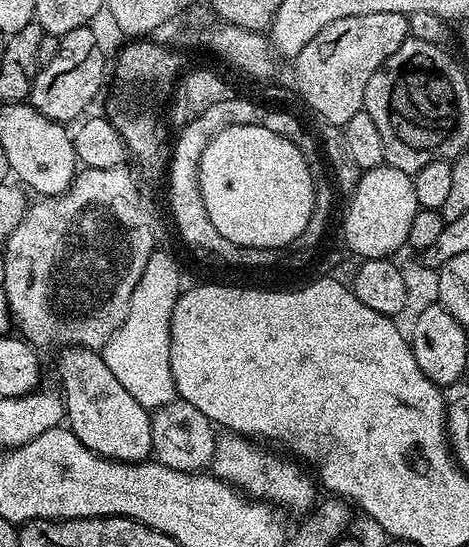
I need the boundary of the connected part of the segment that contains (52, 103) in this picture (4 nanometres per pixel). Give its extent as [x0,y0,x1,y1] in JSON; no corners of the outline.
[29,26,105,125]

